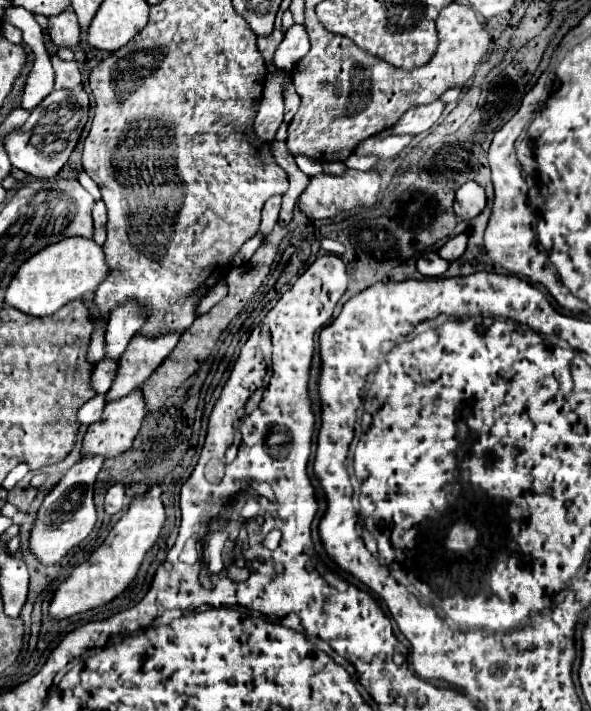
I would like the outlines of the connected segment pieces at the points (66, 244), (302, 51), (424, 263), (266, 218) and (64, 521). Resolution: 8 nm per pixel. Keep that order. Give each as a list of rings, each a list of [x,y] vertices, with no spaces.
[[[78,236],[66,238],[46,246],[42,252],[26,260],[22,268],[18,268],[6,292],[6,304],[30,316],[50,316],[70,300],[78,300],[86,292],[94,292],[108,274],[110,268],[104,260],[102,246],[98,246],[94,240]]]
[[[294,24],[284,32],[284,40],[280,42],[276,54],[274,54],[274,64],[282,70],[292,70],[292,66],[306,56],[310,50],[310,40],[302,24]]]
[[[428,252],[428,254],[422,254],[418,260],[416,260],[416,270],[422,274],[422,276],[430,276],[430,278],[436,278],[436,276],[442,276],[448,268],[448,262],[442,260],[436,252]]]
[[[272,196],[266,204],[264,204],[264,210],[262,210],[262,224],[260,224],[260,232],[264,236],[270,234],[270,230],[276,226],[278,222],[278,212],[280,212],[280,200],[282,196]]]
[[[86,458],[74,464],[66,476],[50,490],[44,498],[42,506],[36,512],[36,520],[30,530],[30,552],[34,558],[40,560],[42,566],[58,564],[64,554],[82,542],[94,528],[96,522],[96,506],[92,500],[94,494],[94,480],[102,468],[102,458]]]

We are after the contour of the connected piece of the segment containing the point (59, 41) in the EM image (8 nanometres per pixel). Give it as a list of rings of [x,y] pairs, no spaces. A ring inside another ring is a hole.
[[[72,8],[48,18],[48,34],[58,48],[74,48],[80,44],[80,26]]]

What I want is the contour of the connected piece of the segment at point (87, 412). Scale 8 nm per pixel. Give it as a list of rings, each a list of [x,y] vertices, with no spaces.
[[[104,394],[90,398],[90,400],[78,410],[78,422],[84,424],[84,426],[90,426],[92,422],[100,420],[102,408],[104,408]]]

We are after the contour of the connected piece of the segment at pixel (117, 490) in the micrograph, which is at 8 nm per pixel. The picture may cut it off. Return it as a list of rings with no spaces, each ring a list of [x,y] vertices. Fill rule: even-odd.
[[[112,484],[104,496],[104,510],[108,514],[118,514],[124,508],[124,486]]]

